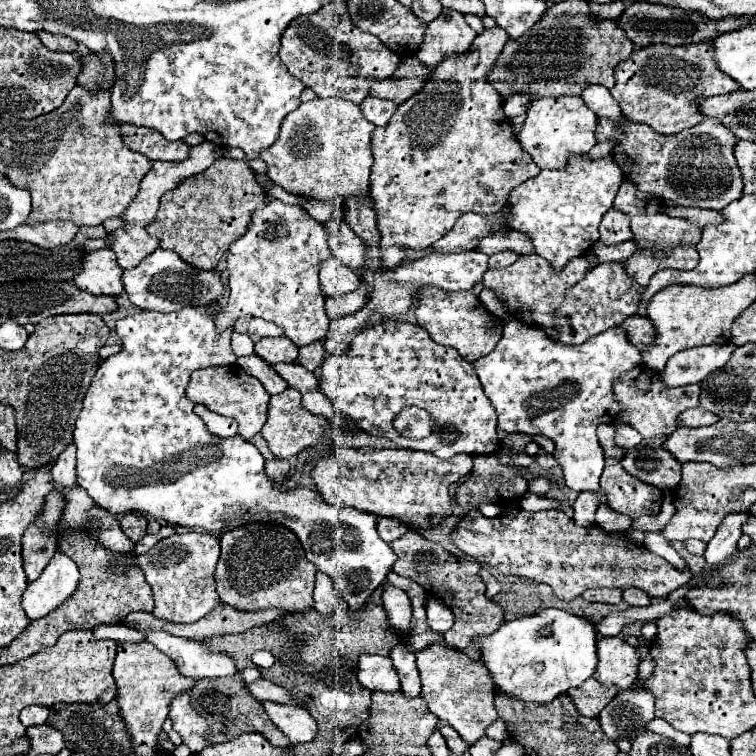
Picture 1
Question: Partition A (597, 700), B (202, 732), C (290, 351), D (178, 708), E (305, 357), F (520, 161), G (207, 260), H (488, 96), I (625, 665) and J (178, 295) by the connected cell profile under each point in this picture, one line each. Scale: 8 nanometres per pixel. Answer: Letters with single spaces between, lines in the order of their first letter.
A
B D
C
E
F H
G
I
J

